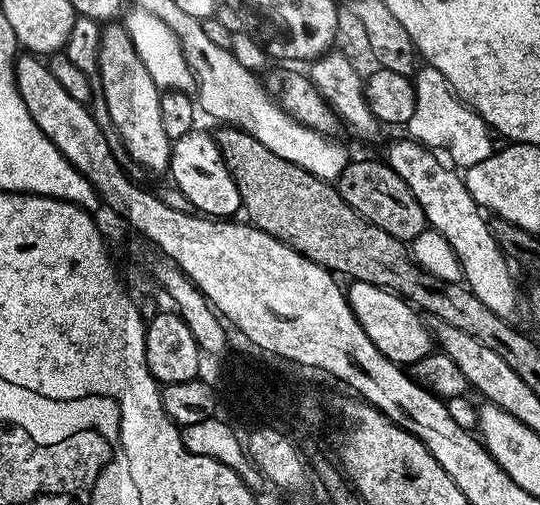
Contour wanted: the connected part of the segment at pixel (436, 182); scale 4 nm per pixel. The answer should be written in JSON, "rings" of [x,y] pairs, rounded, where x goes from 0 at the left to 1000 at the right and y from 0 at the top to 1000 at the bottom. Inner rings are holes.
{"rings":[[[763,273],[748,275],[722,289],[717,311],[720,331],[731,335],[746,360],[754,360],[754,376],[761,376],[776,408],[783,408],[789,446],[800,457],[820,463],[835,495],[843,495],[854,521],[859,560],[880,582],[880,590],[887,590],[887,598],[894,598],[909,622],[944,638],[956,636],[957,616],[965,610],[965,578],[950,549],[952,533],[917,479],[907,438],[896,436],[894,414],[880,400],[880,392],[872,392],[856,343],[822,315],[817,319],[817,309],[804,295]]]}

